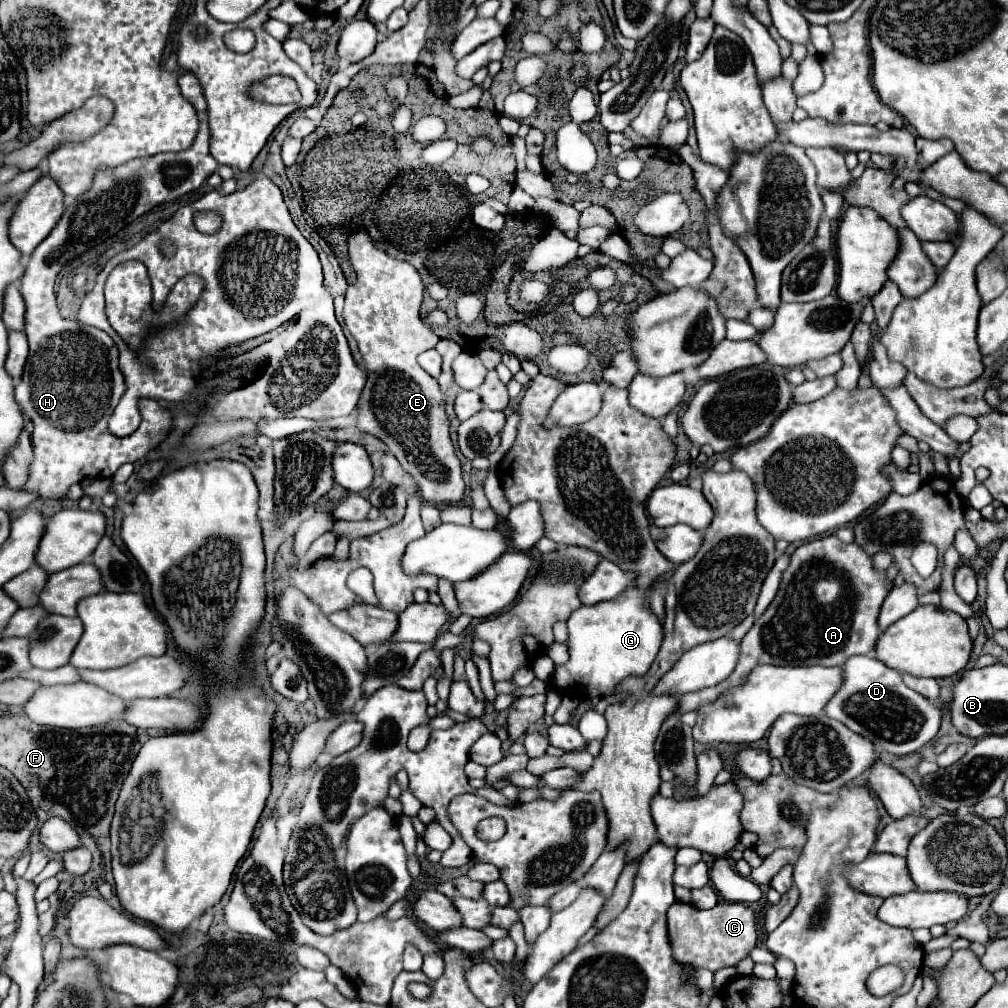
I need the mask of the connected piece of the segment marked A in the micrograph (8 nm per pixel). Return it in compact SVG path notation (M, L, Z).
M824 535L820 539L802 543L790 559L790 567L784 571L780 589L774 597L774 601L768 605L762 617L758 617L752 625L752 629L746 633L746 637L740 643L740 663L736 665L734 673L722 681L716 687L686 693L680 697L680 711L692 711L702 703L714 701L726 687L732 687L734 683L742 683L746 675L754 669L758 663L768 665L840 665L846 661L846 657L852 655L868 655L874 649L874 643L880 635L878 627L878 613L880 607L890 593L894 585L888 581L886 571L874 569L874 559L856 543L842 543L836 535Z

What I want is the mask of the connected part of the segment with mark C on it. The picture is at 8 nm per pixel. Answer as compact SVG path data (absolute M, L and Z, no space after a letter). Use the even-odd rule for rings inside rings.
M722 901L714 909L698 909L688 903L674 903L668 909L668 935L674 951L674 959L694 969L718 971L738 965L756 947L756 915L754 909L744 903Z

